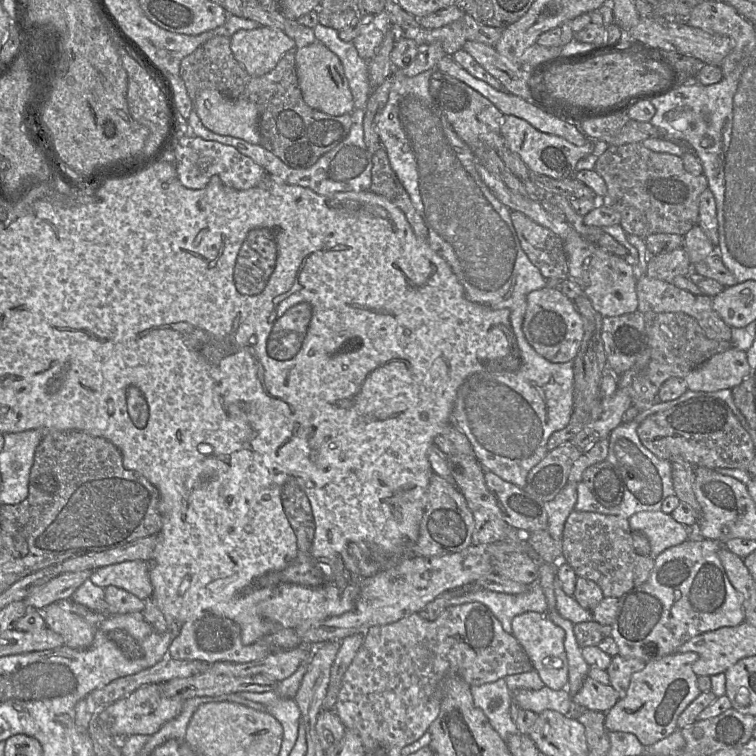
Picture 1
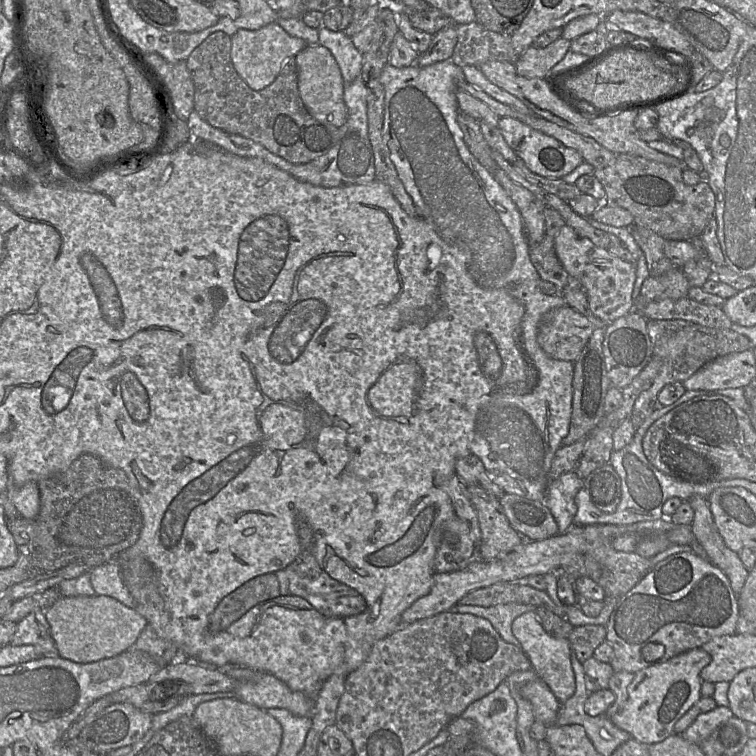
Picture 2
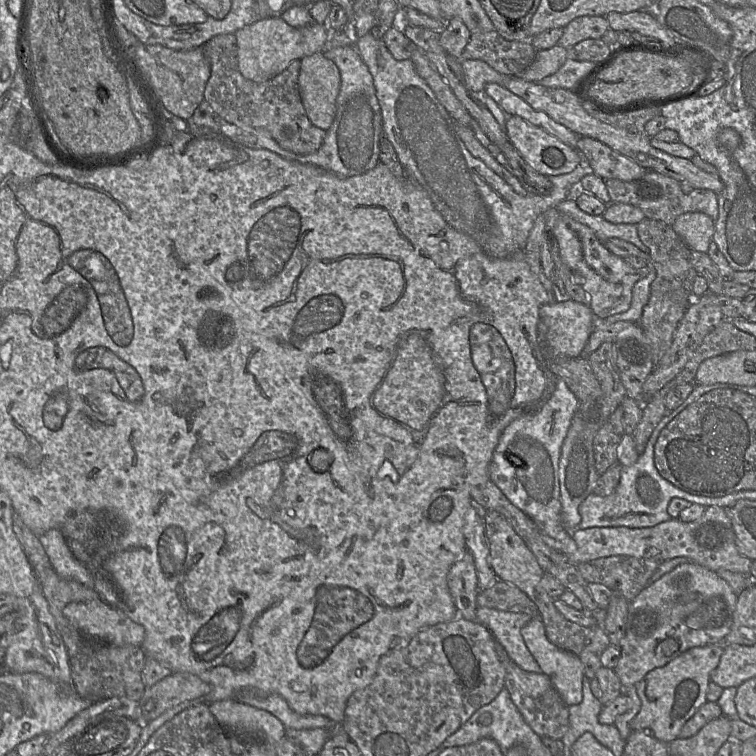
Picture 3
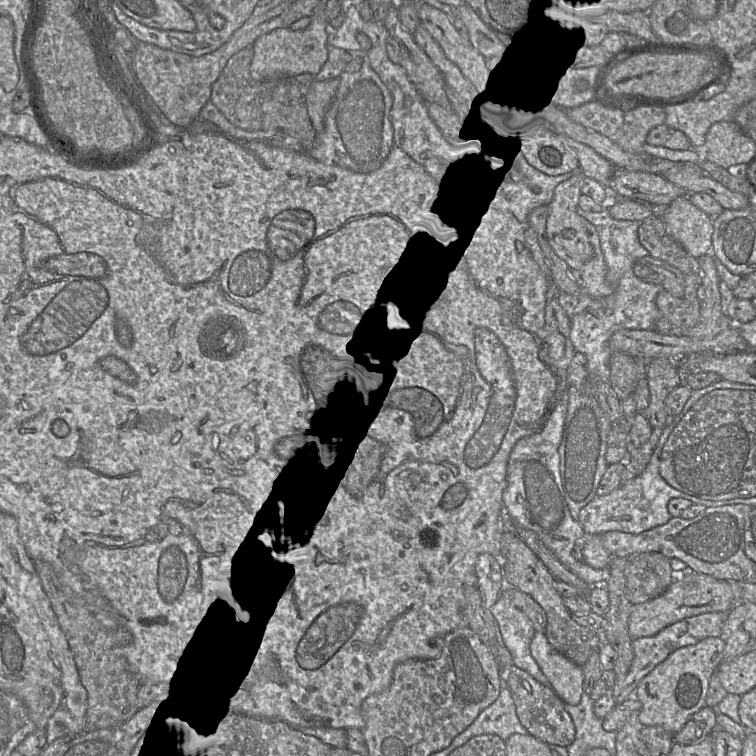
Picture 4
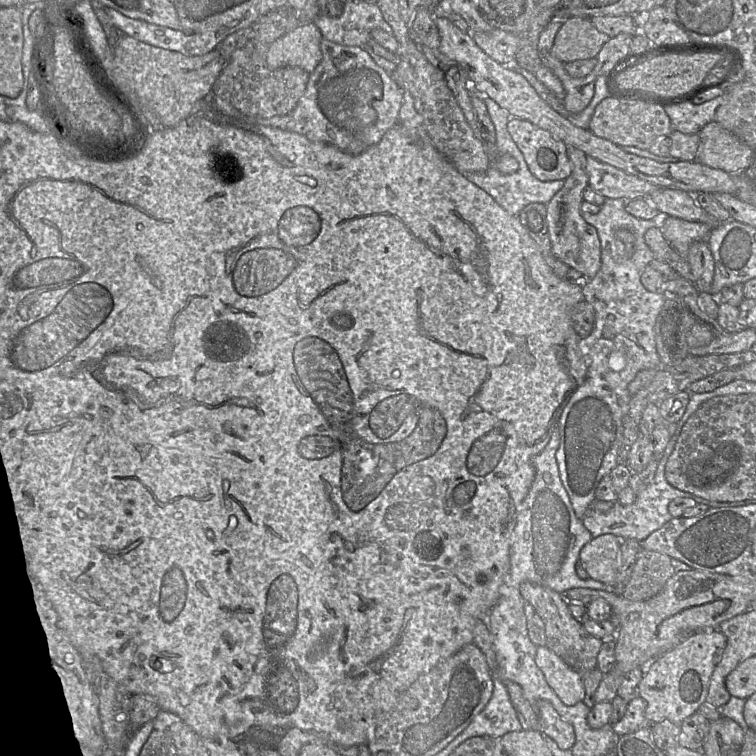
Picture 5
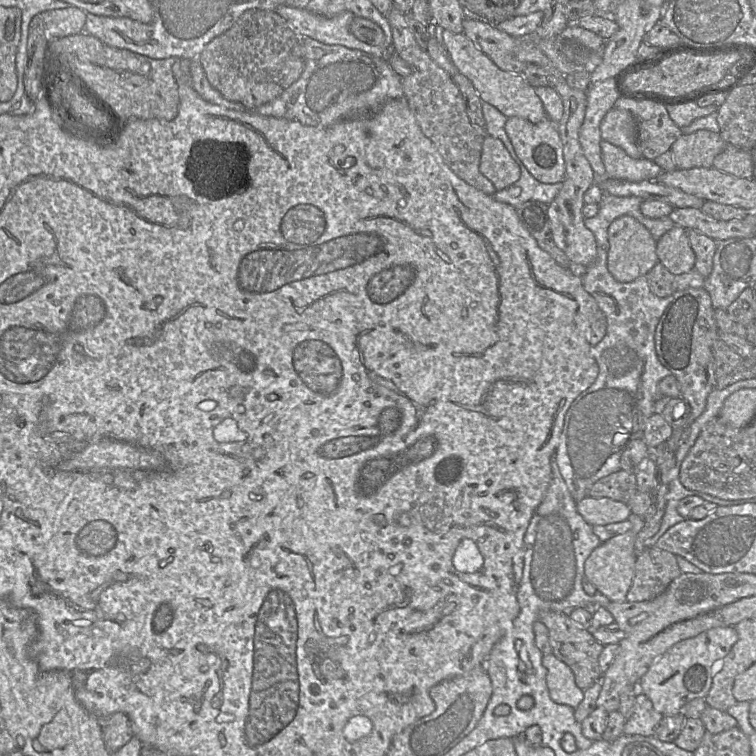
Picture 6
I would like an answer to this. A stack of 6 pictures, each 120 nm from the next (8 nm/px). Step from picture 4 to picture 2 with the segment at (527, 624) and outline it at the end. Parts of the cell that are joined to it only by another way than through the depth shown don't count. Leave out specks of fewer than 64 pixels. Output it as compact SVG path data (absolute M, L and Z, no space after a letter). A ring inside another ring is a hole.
M515 602L489 607L458 603L454 610L450 611L471 613L486 618L504 641L513 645L519 645L518 640L512 633L511 625L518 616L535 609L536 607L533 605Z

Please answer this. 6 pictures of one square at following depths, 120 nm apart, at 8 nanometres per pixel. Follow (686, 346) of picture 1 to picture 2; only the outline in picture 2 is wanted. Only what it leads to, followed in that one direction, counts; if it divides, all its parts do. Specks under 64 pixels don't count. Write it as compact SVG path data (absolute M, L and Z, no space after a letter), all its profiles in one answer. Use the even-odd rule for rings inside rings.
M682 319L648 320L647 330L653 347L653 357L661 361L661 367L652 385L643 391L635 401L631 421L637 430L653 411L664 405L658 400L662 388L672 382L684 382L702 366L713 359L730 353L750 349L750 340L732 329L711 328Z

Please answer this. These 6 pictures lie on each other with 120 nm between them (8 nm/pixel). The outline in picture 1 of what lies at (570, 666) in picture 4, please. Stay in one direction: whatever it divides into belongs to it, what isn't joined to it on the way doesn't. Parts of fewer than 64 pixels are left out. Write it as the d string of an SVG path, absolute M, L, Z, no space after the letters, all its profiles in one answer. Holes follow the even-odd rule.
M529 611L512 620L512 635L525 650L534 670L543 683L553 689L565 689L568 684L568 660L564 648L565 632L545 615Z

